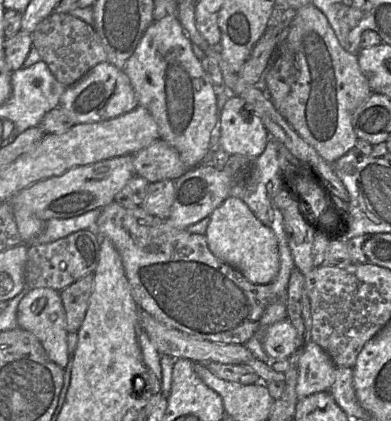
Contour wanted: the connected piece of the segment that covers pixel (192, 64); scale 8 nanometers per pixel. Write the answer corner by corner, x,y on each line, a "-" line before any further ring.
177,16
154,20
144,32
123,69
135,91
139,105
145,107
159,128
160,139
173,146
188,169
202,163
210,152
211,131
218,120
216,87
193,52
193,44

